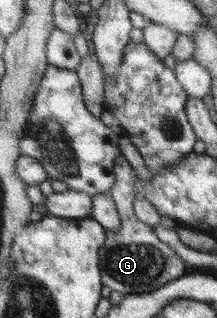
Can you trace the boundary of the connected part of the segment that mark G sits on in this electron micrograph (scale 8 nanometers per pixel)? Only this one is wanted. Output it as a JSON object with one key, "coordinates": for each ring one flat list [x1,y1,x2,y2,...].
{"coordinates":[[122,154,116,158,113,173,113,187,108,194,114,201,121,222,117,230,105,229,103,246,99,246,100,281,103,286,122,295,146,293,185,274,185,264,167,244,159,242,152,228,134,216,132,204,137,197,135,188,131,188,134,173]]}

